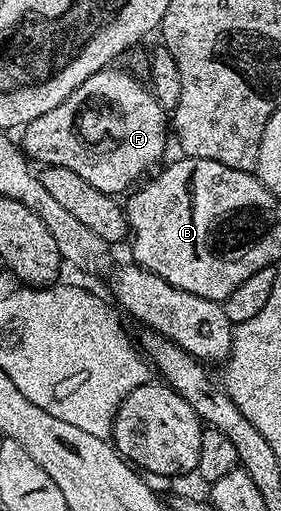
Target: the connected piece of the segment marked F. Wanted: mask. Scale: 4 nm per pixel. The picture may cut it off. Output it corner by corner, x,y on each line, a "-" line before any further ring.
110,67
87,78
61,105
27,123
22,135
19,147
28,160
36,164
39,162
45,167
69,168
95,189
119,195
123,190
126,192
141,173
162,157
167,139
169,143
169,121
167,113
157,104
156,98
144,82
142,84
133,76
117,70
117,67

